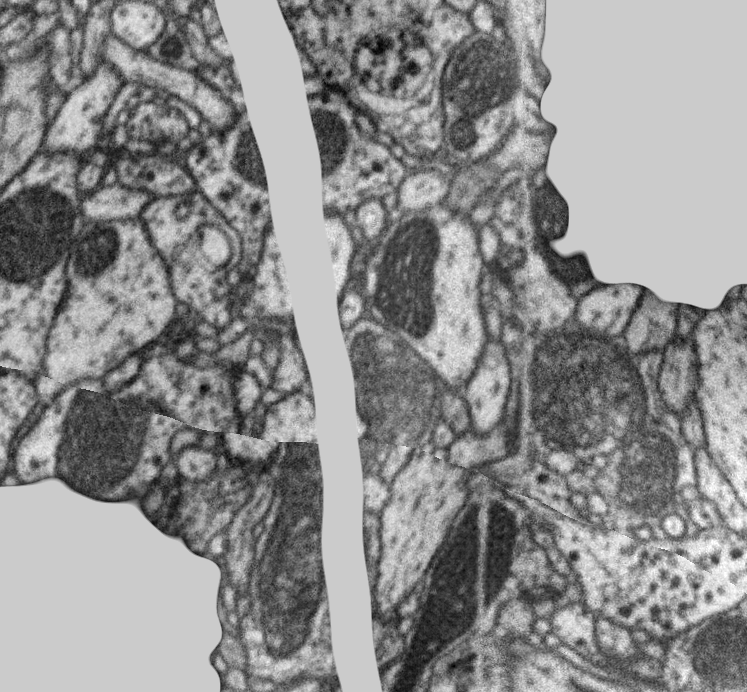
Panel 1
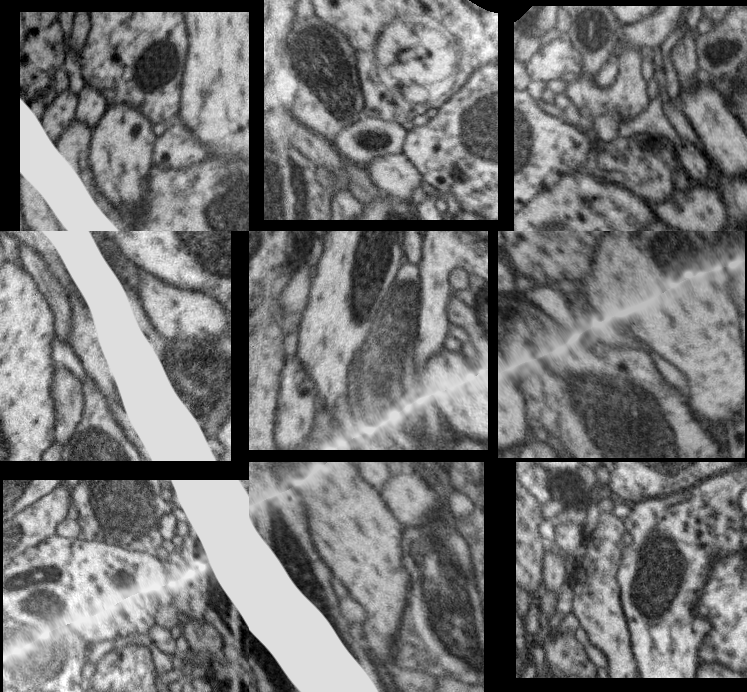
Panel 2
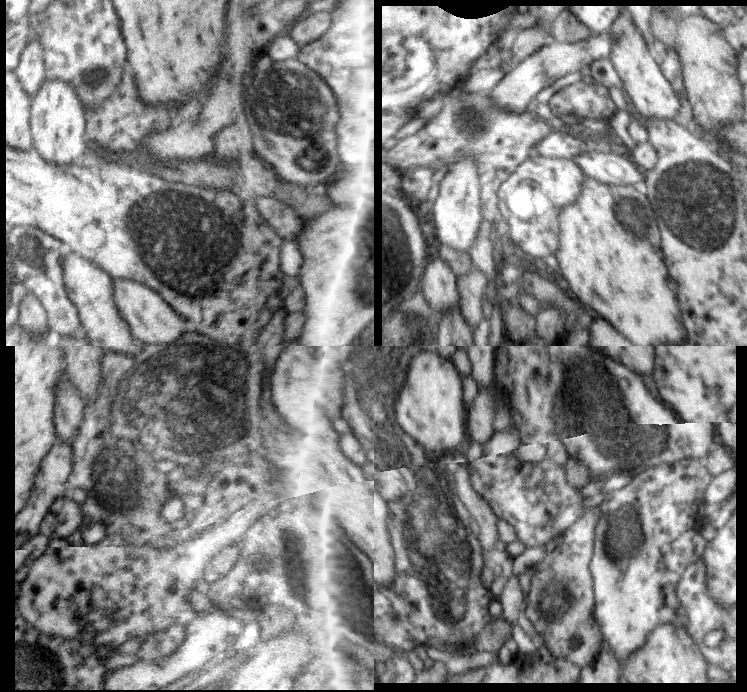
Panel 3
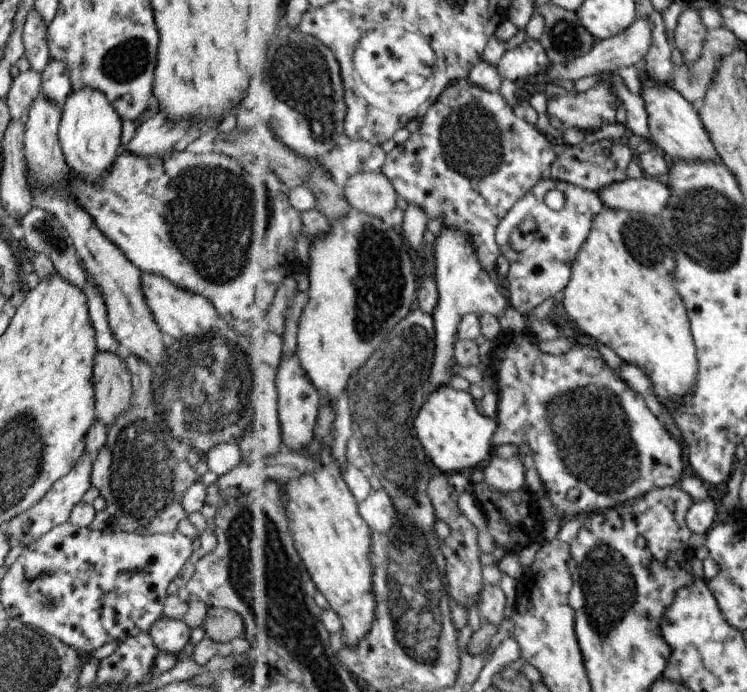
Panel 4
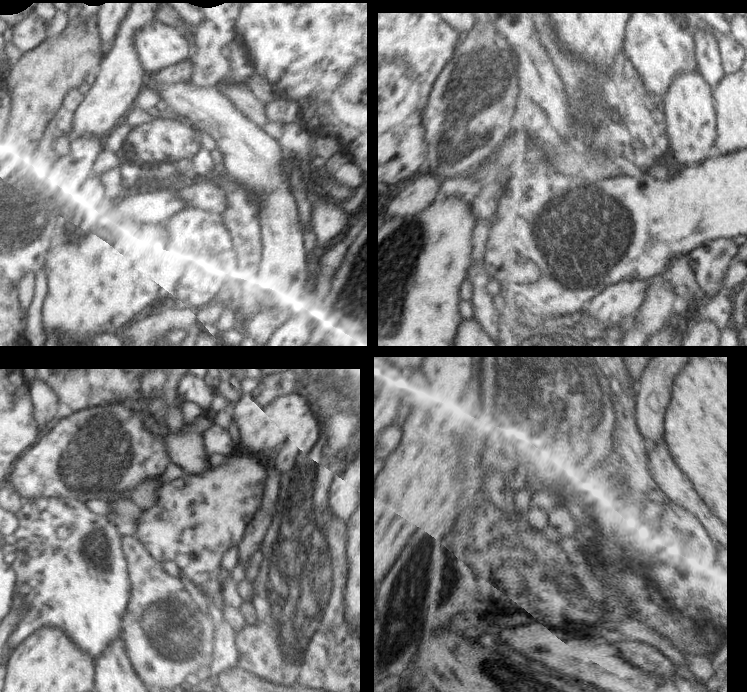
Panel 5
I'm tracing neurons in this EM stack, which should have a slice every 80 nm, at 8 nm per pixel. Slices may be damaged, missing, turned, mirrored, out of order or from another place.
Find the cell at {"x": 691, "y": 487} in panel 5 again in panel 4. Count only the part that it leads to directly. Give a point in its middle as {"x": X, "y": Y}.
{"x": 54, "y": 509}

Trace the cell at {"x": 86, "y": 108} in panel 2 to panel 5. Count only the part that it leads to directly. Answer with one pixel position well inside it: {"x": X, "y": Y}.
{"x": 709, "y": 57}

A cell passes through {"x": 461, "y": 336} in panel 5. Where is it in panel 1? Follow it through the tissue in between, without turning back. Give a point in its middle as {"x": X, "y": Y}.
{"x": 484, "y": 392}

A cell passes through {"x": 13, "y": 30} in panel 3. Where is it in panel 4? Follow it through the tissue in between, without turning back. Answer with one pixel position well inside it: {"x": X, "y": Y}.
{"x": 35, "y": 39}

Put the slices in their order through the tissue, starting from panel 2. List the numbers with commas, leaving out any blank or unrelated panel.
2, 4, 1, 3, 5

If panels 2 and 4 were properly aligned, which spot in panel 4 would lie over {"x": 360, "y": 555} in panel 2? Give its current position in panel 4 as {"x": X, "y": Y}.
{"x": 340, "y": 573}

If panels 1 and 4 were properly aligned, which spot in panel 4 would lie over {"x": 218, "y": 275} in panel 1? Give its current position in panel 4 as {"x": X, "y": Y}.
{"x": 523, "y": 265}

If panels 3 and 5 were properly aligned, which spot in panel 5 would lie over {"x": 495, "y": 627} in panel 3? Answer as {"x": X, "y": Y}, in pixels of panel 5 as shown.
{"x": 244, "y": 673}

